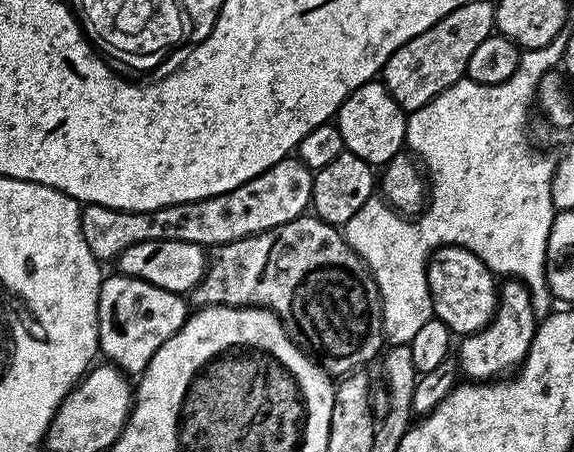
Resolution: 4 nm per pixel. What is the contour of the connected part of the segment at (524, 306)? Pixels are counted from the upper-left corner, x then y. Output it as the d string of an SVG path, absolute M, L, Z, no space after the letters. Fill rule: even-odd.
M516 280L502 281L492 320L476 334L467 334L460 339L460 373L469 380L497 380L516 371L529 354L538 321L539 315L533 308L533 296L525 284Z

